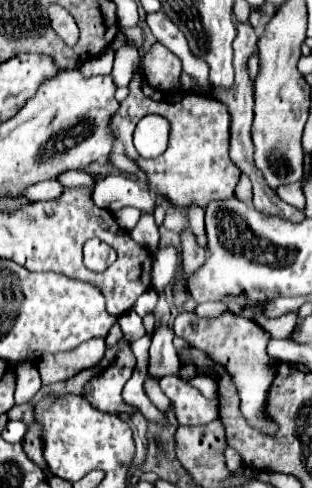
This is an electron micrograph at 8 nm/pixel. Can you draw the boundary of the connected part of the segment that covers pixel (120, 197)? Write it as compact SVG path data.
M110 174L104 180L100 180L94 186L94 194L92 200L96 200L96 204L100 204L102 208L116 212L124 206L134 206L142 212L152 214L154 210L154 200L148 194L148 190L140 188L140 184L124 174Z

